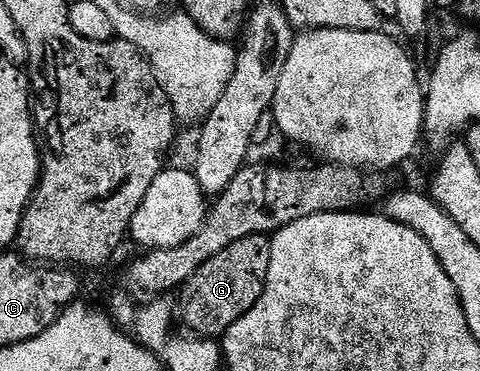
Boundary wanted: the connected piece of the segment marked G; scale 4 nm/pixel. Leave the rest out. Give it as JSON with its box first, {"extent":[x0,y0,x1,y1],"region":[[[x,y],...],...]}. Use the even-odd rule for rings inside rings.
{"extent":[176,235,270,337],"region":[[[249,235],[228,245],[228,249],[216,253],[210,261],[204,261],[204,265],[200,265],[200,269],[196,269],[196,273],[192,273],[192,277],[188,277],[188,281],[182,284],[177,292],[177,295],[179,294],[178,301],[176,300],[177,322],[181,325],[183,323],[186,327],[182,327],[196,336],[221,337],[225,335],[226,330],[237,319],[244,317],[244,313],[248,313],[248,309],[252,309],[252,305],[260,301],[266,288],[269,264],[270,239],[265,235]]]}

